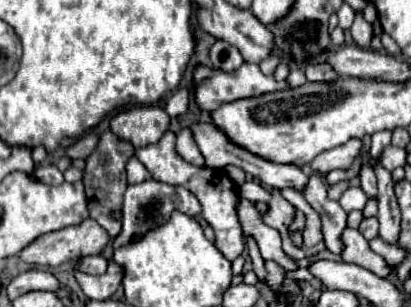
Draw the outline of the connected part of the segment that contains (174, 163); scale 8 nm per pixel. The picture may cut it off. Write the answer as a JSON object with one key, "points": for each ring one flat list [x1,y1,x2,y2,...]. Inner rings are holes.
{"points":[[167,131,157,143,147,145,147,147,139,147,135,151,135,157,149,169,149,173,153,175,155,181,181,185,181,187,185,187,197,195,197,199,203,205,203,217,207,219,207,223,215,231,215,247,223,253,225,259,233,261,243,253,245,241,243,241,241,223,239,223,237,211,235,211,235,207,237,207,237,185,229,179,225,169,195,167,195,165,183,161,175,151,175,133,171,133,171,131]]}

